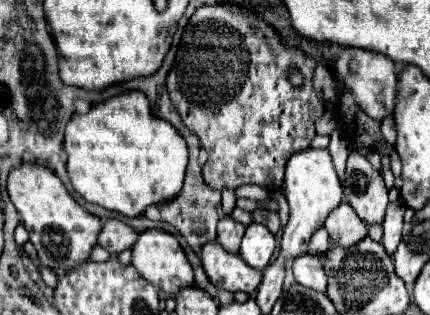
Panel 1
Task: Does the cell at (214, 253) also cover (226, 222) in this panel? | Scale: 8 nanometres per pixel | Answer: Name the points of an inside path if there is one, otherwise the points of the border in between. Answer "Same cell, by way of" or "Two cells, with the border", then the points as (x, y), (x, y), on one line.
Two cells, with the border (217, 241), (217, 243), (220, 243), (228, 252), (231, 252), (232, 254), (238, 253)

